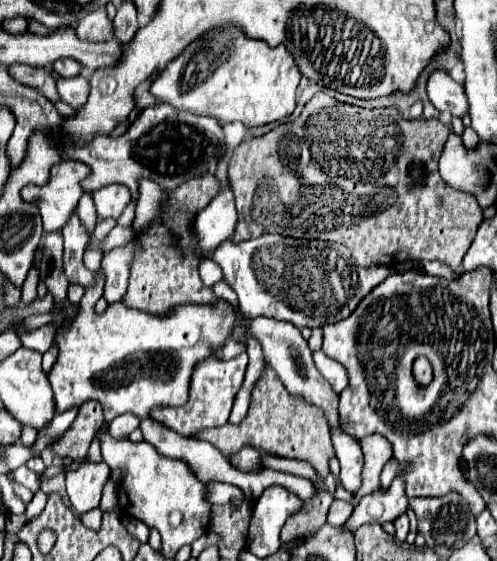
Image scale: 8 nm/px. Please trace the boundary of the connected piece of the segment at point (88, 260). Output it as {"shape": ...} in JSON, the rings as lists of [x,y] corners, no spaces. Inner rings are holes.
{"shape":[[[91,240],[91,248],[85,252],[83,256],[83,264],[85,268],[89,268],[91,272],[97,272],[99,270],[99,262],[101,262],[101,256],[103,256],[103,250],[97,250],[93,240]]]}

